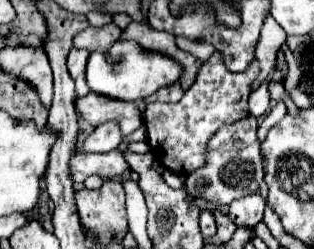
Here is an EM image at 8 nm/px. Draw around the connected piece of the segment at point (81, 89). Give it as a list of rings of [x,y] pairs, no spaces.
[[[73,48],[69,52],[69,56],[67,56],[67,68],[69,68],[71,78],[75,80],[75,86],[77,86],[77,94],[79,96],[89,94],[89,88],[85,84],[85,64],[87,64],[87,56],[89,56],[87,50],[77,50],[77,48]]]

